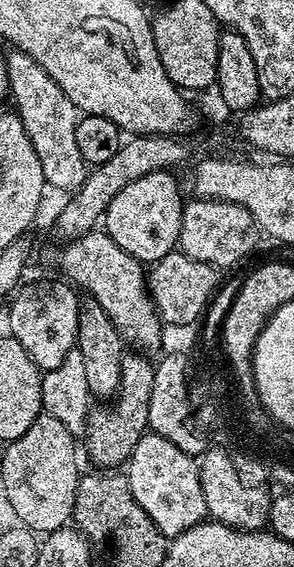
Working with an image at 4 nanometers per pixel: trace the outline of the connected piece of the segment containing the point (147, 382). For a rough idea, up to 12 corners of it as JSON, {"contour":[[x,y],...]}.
{"contour":[[122,358],[109,408],[88,413],[93,465],[127,465],[149,431],[153,361]]}

